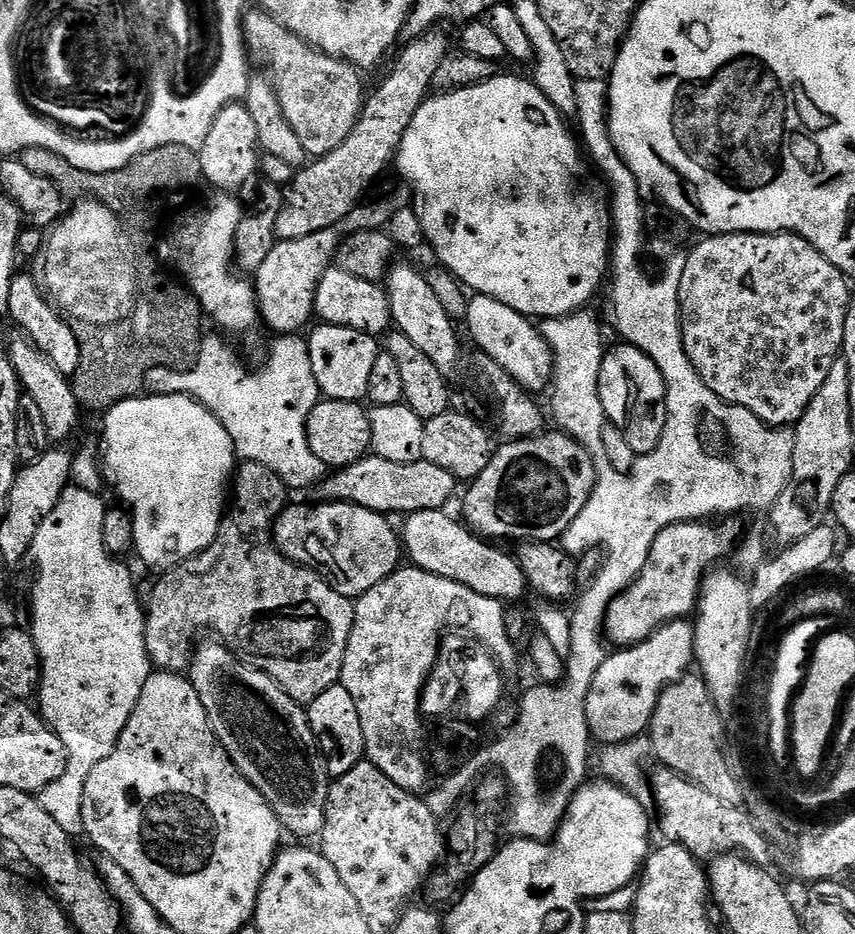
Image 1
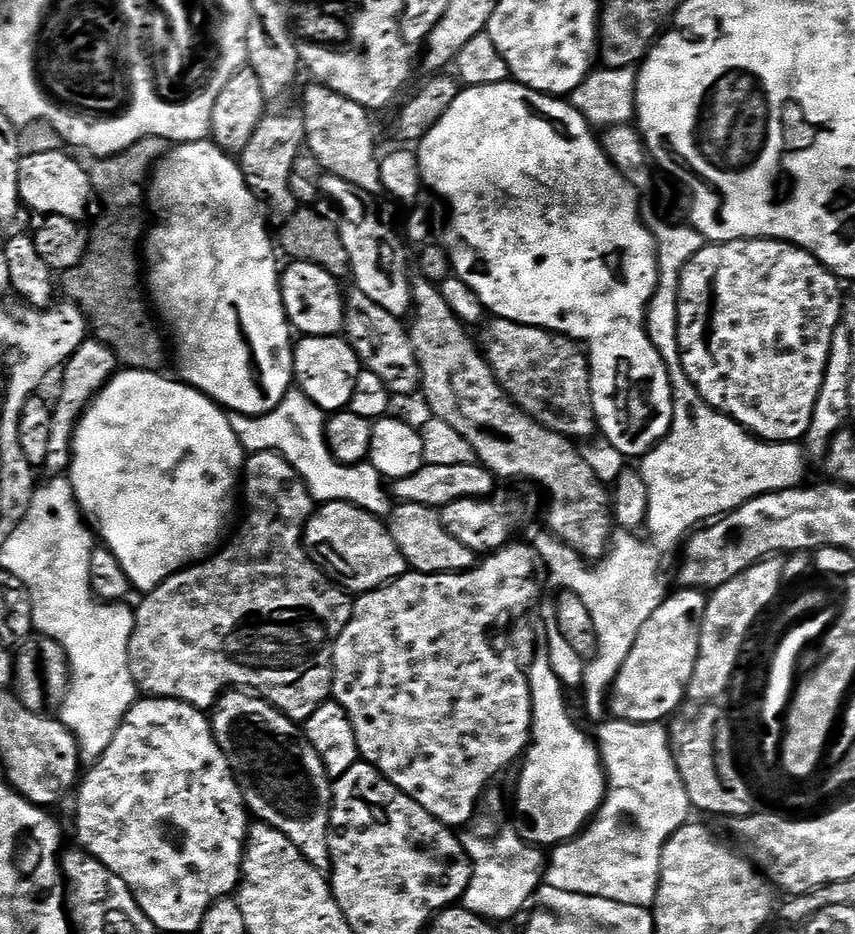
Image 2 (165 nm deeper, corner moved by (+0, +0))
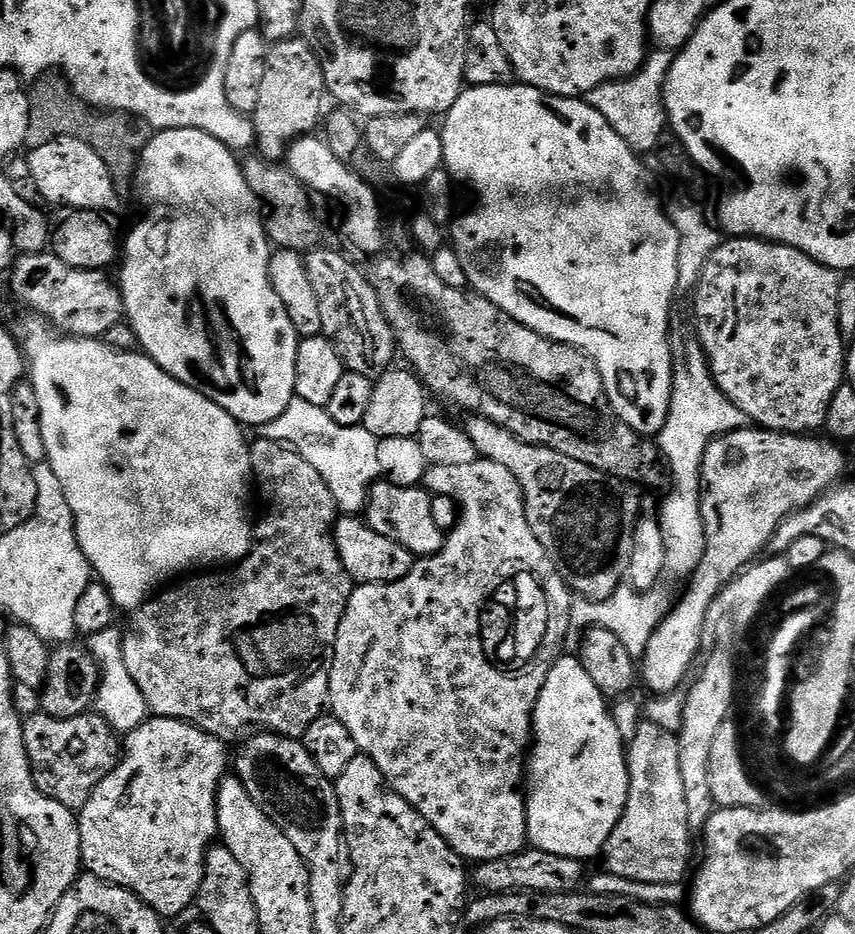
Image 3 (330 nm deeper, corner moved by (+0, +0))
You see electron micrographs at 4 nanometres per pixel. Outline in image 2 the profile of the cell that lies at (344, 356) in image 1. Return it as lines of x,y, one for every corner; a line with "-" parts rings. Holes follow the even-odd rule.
343,335
306,336
297,339
292,354
292,374
299,391
314,402
320,411
333,414
345,411
358,383
358,374
362,365
358,354
353,350

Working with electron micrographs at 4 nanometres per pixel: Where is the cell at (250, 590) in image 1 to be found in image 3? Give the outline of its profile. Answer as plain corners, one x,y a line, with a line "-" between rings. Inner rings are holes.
257,438
255,441
253,439
248,453
252,463
254,488
255,491
256,488
260,491
260,500
264,503
264,517
261,520
257,519
254,524
256,541
252,549
248,551
243,560
223,570
208,570
203,574
192,574
184,578
189,578
189,580
181,579
165,587
163,591
153,595
142,607
127,617
128,629
125,627
122,632
126,670
130,670
130,678
134,678
134,686
142,690
142,698
146,698
149,713
152,716
184,720
195,728
201,728
203,732
217,736
219,740
225,742
231,742
239,732
247,733
249,730
263,730
275,732
277,736
300,738
316,719
325,715
329,707
328,691
330,690
332,651
336,645
336,635
338,626
342,622
342,614
346,614
346,606
350,602
350,594
354,587
353,578
346,570
346,566
342,566
342,558
336,549
334,525
338,519
338,509
334,502
334,494
330,494
330,486
322,482
322,474
318,474
318,470
314,470
314,466
310,466
310,462
302,458
302,454
298,454
286,444
279,444
273,440

